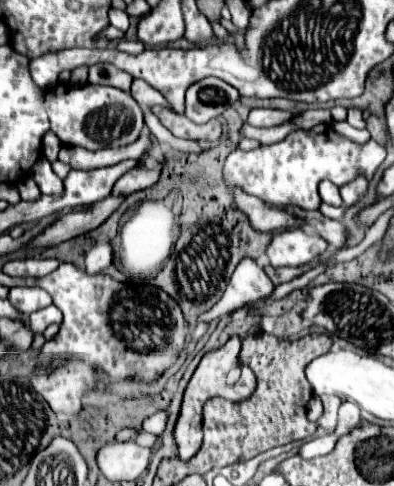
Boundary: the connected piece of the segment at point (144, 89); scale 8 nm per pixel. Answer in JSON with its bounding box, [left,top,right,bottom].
[132,80,170,108]

